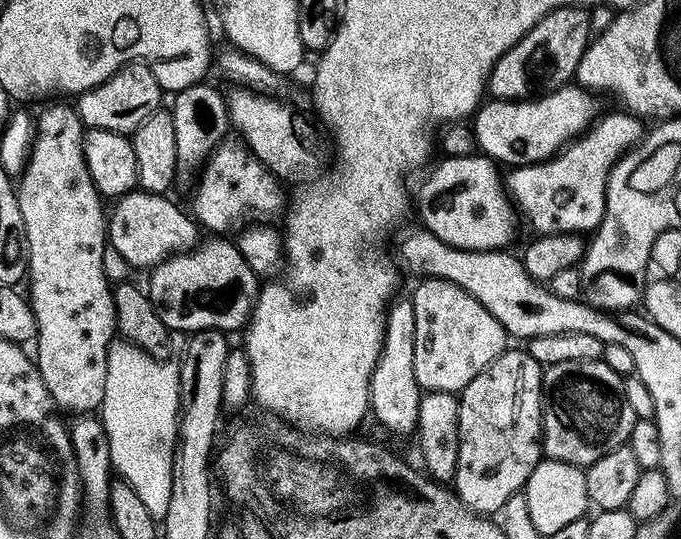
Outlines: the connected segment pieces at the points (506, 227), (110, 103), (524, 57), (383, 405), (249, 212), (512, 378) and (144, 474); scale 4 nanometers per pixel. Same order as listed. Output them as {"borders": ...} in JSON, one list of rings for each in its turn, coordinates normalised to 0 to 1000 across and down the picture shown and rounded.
{"borders":[[[[709,286],[659,289],[648,299],[618,338],[617,358],[612,364],[609,358],[609,377],[611,371],[617,377],[615,414],[673,464],[733,468],[744,462],[758,438],[761,393],[737,340],[736,314]]],[[[195,115],[184,126],[175,126],[160,148],[150,152],[142,163],[116,173],[110,180],[109,199],[125,239],[148,237],[191,249],[236,199],[235,178],[238,180],[238,165],[232,160],[232,145],[226,145],[223,132],[210,115]]],[[[841,6],[830,15],[815,15],[731,108],[717,141],[715,176],[731,186],[772,186],[802,171],[818,171],[844,143],[849,115],[855,115],[855,100],[869,65],[862,13],[850,15]]],[[[604,555],[586,557],[571,570],[570,590],[564,596],[564,638],[546,688],[540,731],[545,770],[558,777],[559,790],[587,809],[604,811],[611,800],[620,724],[608,701],[608,568]]],[[[335,256],[319,267],[298,312],[279,384],[295,425],[307,423],[311,434],[335,434],[357,404],[364,412],[399,412],[405,399],[407,406],[419,391],[420,364],[411,358],[413,336],[394,319],[391,308],[380,304],[357,265]]],[[[747,644],[702,701],[674,729],[673,865],[667,911],[674,928],[700,954],[725,954],[755,915],[775,896],[778,879],[796,852],[796,746],[793,718],[799,707],[796,679],[772,649]]],[[[186,635],[166,636],[159,647],[156,686],[156,731],[144,759],[151,781],[156,813],[160,814],[162,850],[169,881],[182,891],[203,917],[203,924],[220,946],[231,968],[239,967],[250,939],[250,894],[253,892],[253,850],[261,822],[264,776],[264,685],[251,666],[229,666]]]]}

